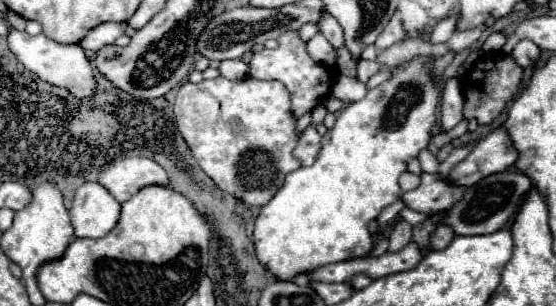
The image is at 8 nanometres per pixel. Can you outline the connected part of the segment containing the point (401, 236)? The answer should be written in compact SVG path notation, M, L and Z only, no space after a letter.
M397 220L389 236L389 252L399 252L405 244L411 242L411 236L413 236L413 226L405 220Z

